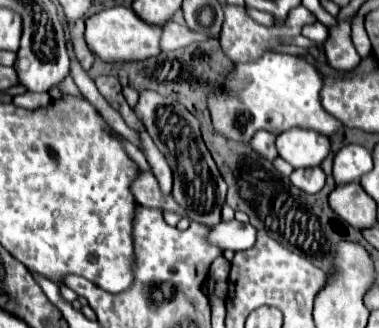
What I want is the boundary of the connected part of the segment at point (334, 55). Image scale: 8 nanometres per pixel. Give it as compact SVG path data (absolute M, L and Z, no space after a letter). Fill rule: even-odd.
M352 18L330 28L330 36L326 40L326 56L332 68L352 70L360 62L360 56L354 50L352 40L350 40L350 28L352 28Z

